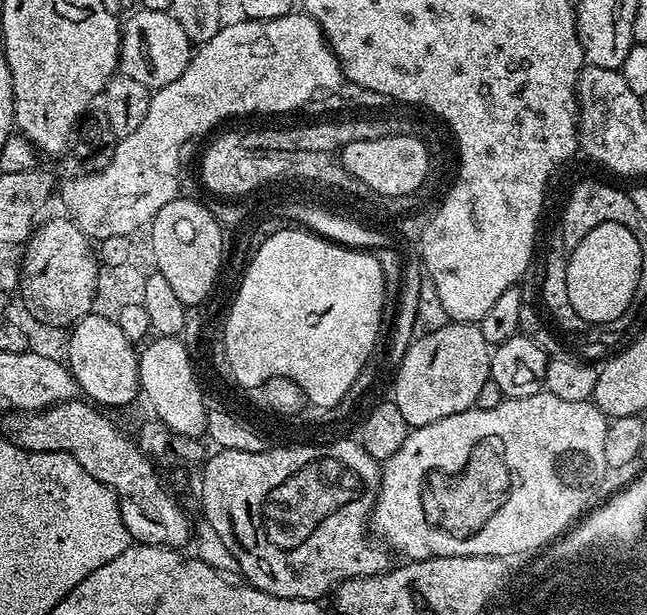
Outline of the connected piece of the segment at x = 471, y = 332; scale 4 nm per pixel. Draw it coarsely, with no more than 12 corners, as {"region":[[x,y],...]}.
{"region":[[479,323],[415,337],[395,371],[409,429],[475,408]]}

